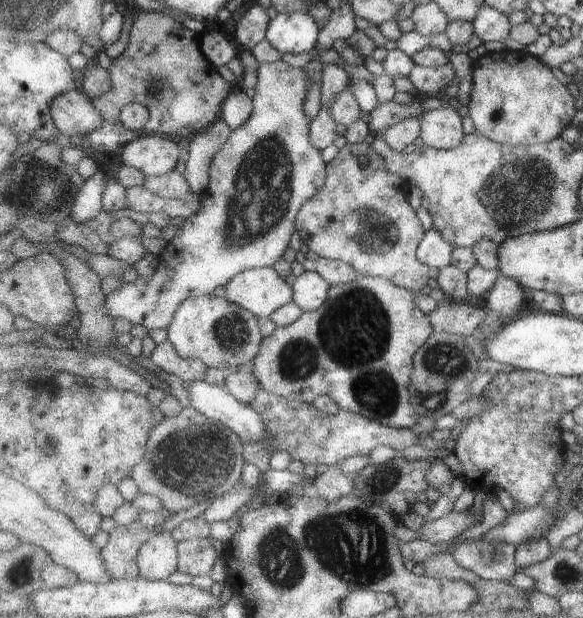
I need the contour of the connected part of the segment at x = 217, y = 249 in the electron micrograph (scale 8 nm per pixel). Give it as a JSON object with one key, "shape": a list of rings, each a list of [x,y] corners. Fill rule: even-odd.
{"shape":[[[278,60],[261,64],[257,74],[259,80],[253,96],[252,117],[242,127],[232,130],[226,145],[214,156],[209,186],[200,195],[198,210],[185,219],[174,239],[164,245],[161,252],[164,262],[151,277],[125,283],[122,289],[105,297],[105,312],[113,319],[128,318],[134,325],[138,323],[147,330],[167,330],[186,299],[214,293],[216,287],[225,286],[245,269],[272,268],[288,251],[297,229],[298,212],[326,185],[328,163],[313,144],[310,135],[312,122],[303,108],[308,89],[308,75],[304,68]]]}

